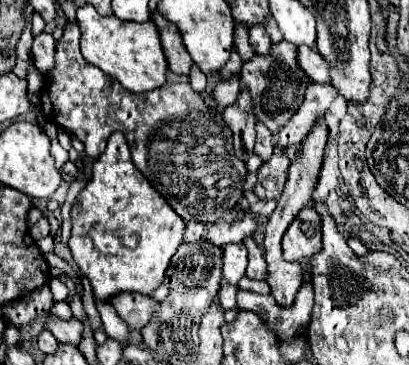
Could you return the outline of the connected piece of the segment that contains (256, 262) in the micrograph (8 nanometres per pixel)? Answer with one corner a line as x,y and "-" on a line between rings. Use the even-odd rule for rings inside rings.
245,237
243,239
247,251
249,251
249,265
247,265
247,277
249,279
265,279
265,271
267,271
267,265
265,265
265,259
263,259
263,253
261,249
255,245
255,241
251,237

